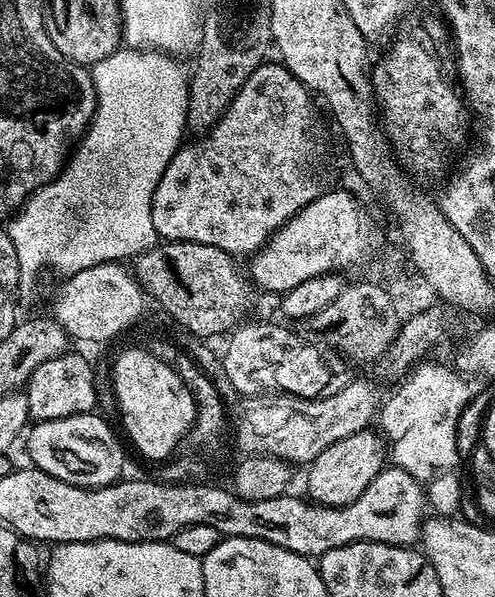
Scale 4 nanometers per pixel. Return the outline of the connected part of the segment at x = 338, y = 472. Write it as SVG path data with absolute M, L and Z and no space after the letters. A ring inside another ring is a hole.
M371 428L346 435L346 439L338 439L322 455L318 455L307 466L308 493L317 505L349 505L370 487L372 480L379 475L386 465L386 445L379 432L372 433Z

